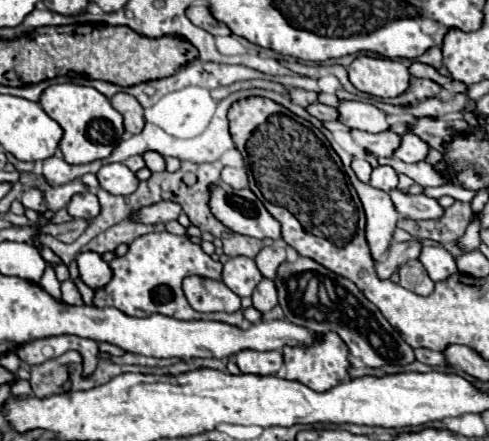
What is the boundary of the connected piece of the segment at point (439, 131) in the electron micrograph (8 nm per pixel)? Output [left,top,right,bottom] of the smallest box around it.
[409,112,469,152]

